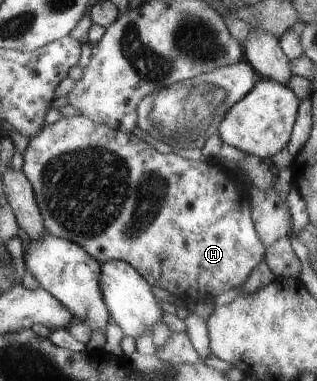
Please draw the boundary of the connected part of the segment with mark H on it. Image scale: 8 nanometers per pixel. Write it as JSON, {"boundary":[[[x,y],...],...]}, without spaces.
{"boundary":[[[83,116],[62,117],[52,125],[46,125],[39,135],[29,139],[29,145],[23,153],[23,174],[31,183],[37,206],[43,217],[43,225],[52,235],[61,237],[79,245],[90,257],[97,262],[115,259],[131,265],[149,286],[158,287],[172,293],[181,303],[195,303],[197,300],[210,300],[214,302],[217,297],[235,287],[242,287],[249,279],[253,269],[263,263],[268,247],[263,247],[257,229],[253,224],[250,207],[250,197],[245,193],[242,186],[234,188],[233,184],[239,183],[237,177],[219,171],[222,167],[216,161],[188,161],[177,155],[177,152],[159,153],[151,145],[136,137],[132,132],[111,129]]]}

